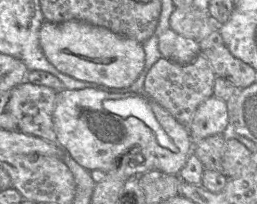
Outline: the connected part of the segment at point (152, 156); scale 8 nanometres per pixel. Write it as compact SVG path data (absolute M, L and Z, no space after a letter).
M95 88L65 89L56 95L53 123L57 143L75 162L87 171L101 170L118 178L138 178L153 170L177 175L186 164L193 149L189 129L144 93L111 93Z

